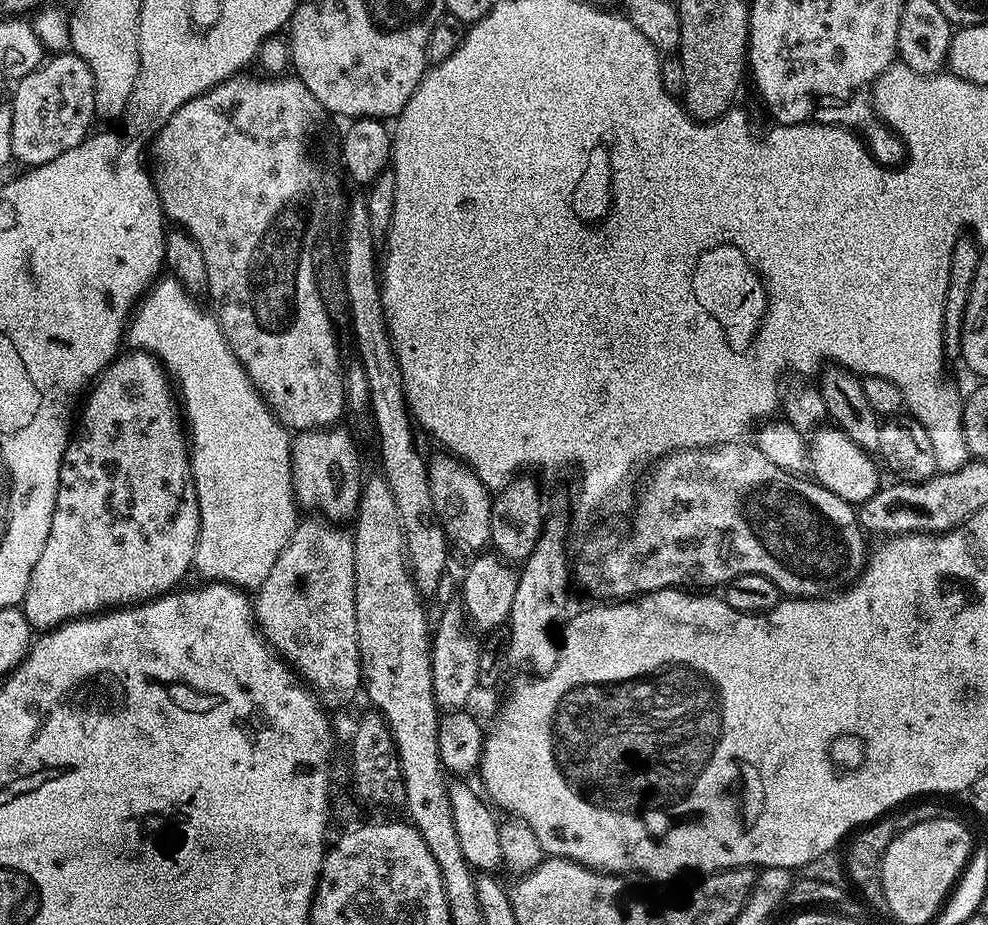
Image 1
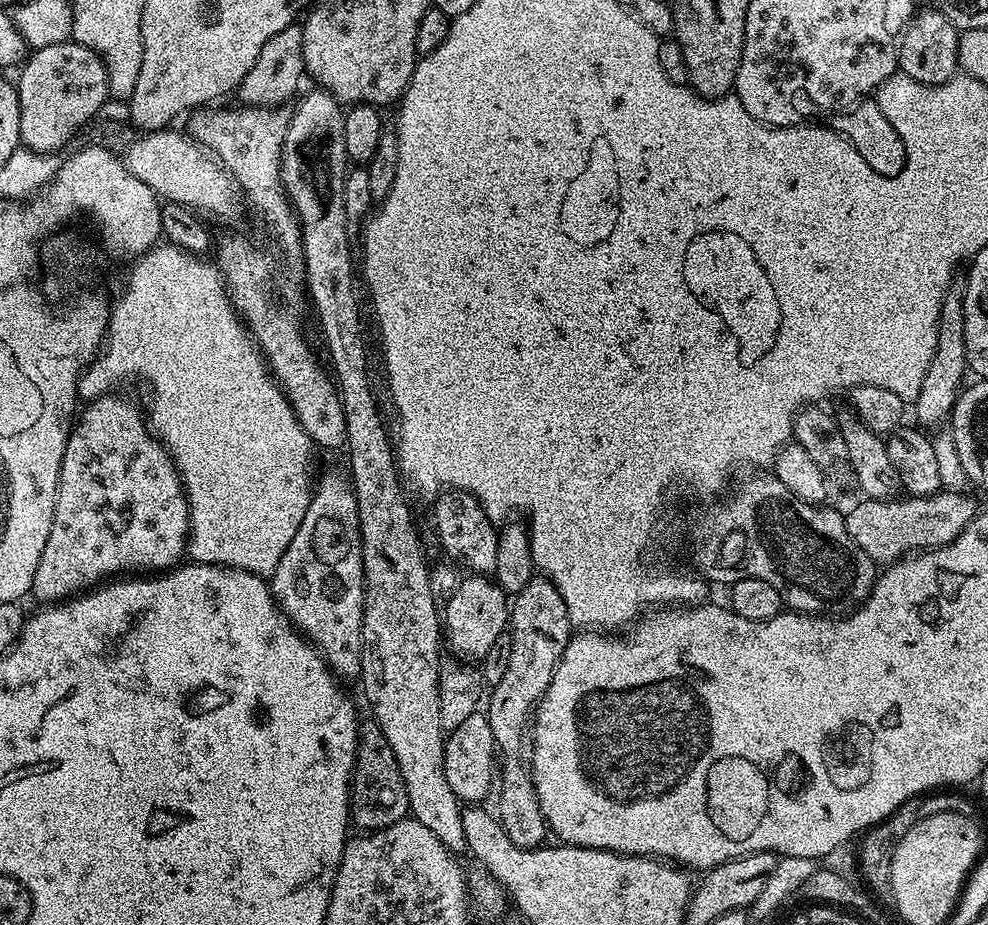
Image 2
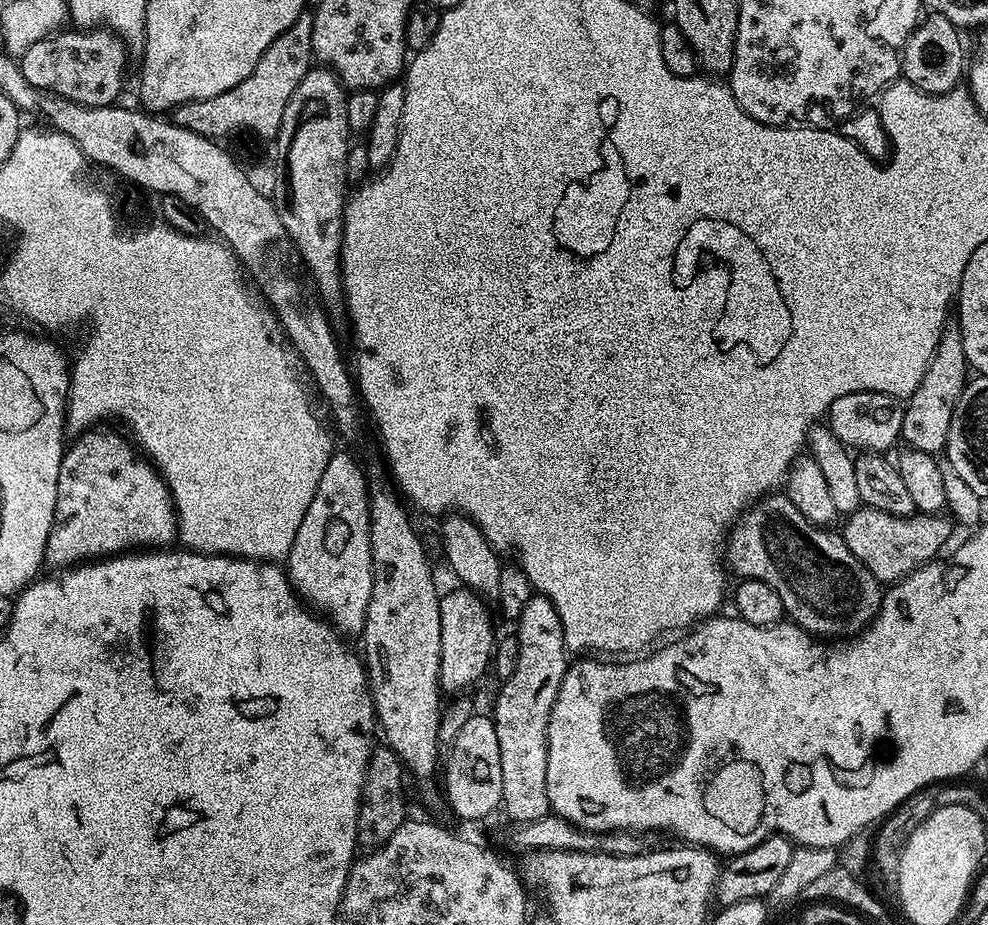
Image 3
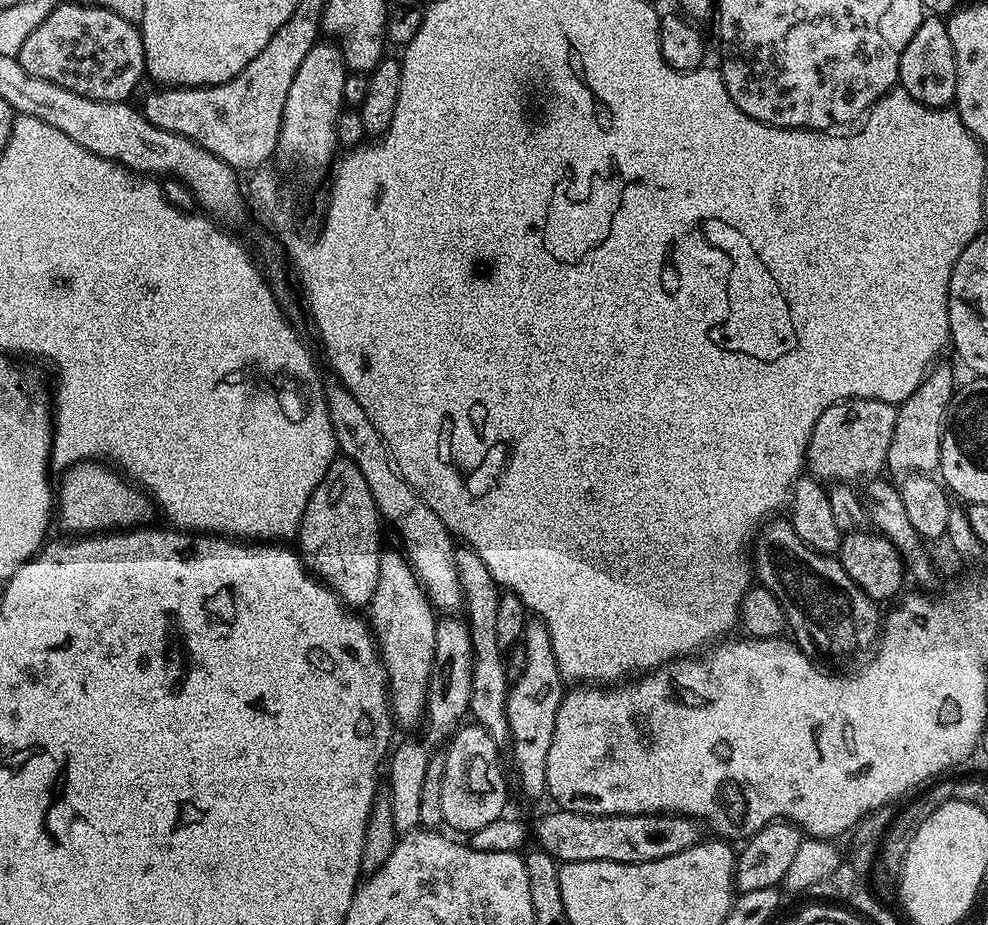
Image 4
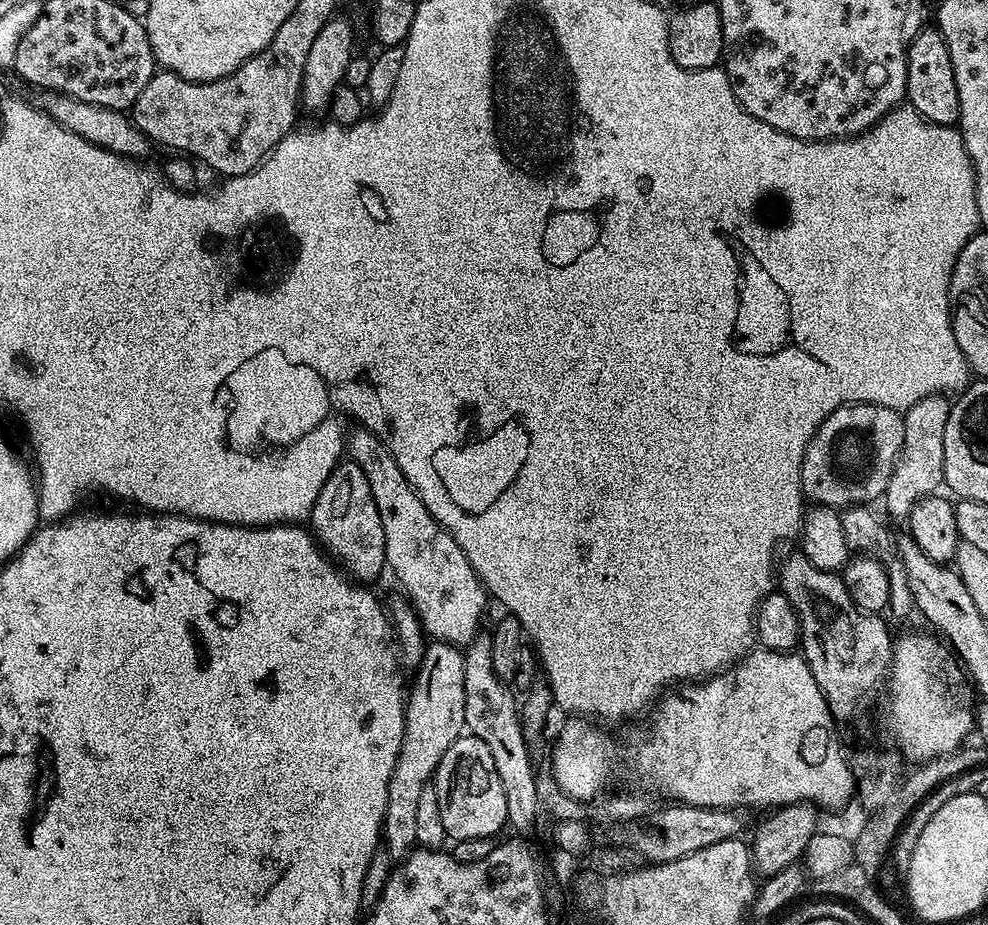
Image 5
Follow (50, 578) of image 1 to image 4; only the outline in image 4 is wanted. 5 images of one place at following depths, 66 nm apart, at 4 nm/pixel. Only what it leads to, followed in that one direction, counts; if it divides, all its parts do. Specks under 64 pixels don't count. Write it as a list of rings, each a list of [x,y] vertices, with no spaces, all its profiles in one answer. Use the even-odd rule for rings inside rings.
[[[83,460],[81,464],[67,469],[63,473],[64,481],[58,484],[58,520],[65,528],[65,533],[75,534],[77,537],[90,536],[138,528],[149,523],[154,513],[154,504],[147,492],[141,490],[131,480],[125,478],[115,467],[99,460]]]

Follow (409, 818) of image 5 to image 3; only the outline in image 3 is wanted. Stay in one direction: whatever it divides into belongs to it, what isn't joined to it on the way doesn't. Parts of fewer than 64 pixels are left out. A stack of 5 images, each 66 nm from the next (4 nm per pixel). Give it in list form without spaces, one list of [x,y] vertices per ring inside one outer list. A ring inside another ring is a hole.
[[[456,586],[453,592],[444,592],[440,597],[440,633],[442,634],[442,642],[440,643],[440,690],[441,693],[448,694],[448,692],[458,692],[454,694],[460,694],[463,688],[468,688],[471,684],[476,684],[484,676],[484,671],[488,668],[488,663],[492,660],[492,647],[496,644],[496,632],[492,629],[492,616],[488,613],[488,608],[483,599],[477,596],[476,593],[470,591],[463,586]]]

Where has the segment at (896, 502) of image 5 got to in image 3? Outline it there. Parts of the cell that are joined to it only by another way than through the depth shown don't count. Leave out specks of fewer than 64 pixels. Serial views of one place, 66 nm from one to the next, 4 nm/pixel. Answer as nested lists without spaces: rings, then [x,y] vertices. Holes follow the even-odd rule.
[[[948,326],[940,334],[940,341],[922,374],[922,382],[907,397],[904,404],[904,417],[900,440],[908,448],[933,454],[943,453],[944,443],[950,430],[950,418],[964,385],[969,379],[968,359],[962,350],[962,336],[959,327]]]

